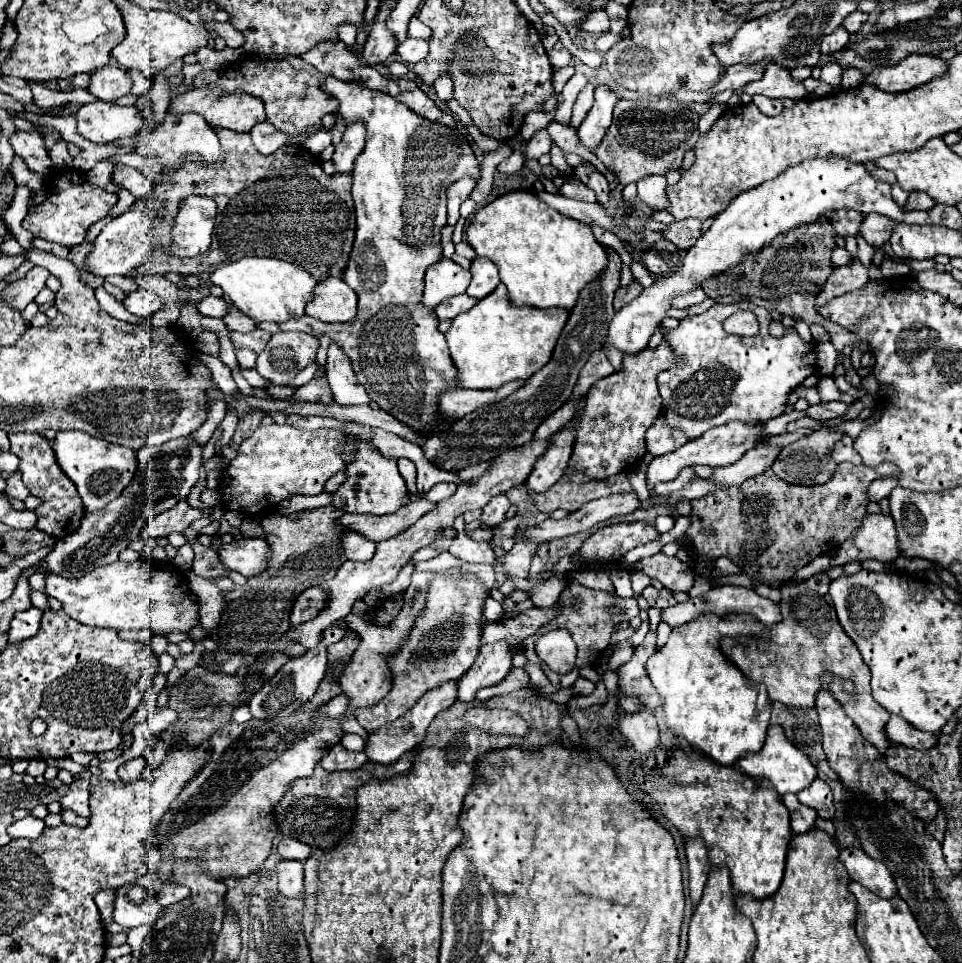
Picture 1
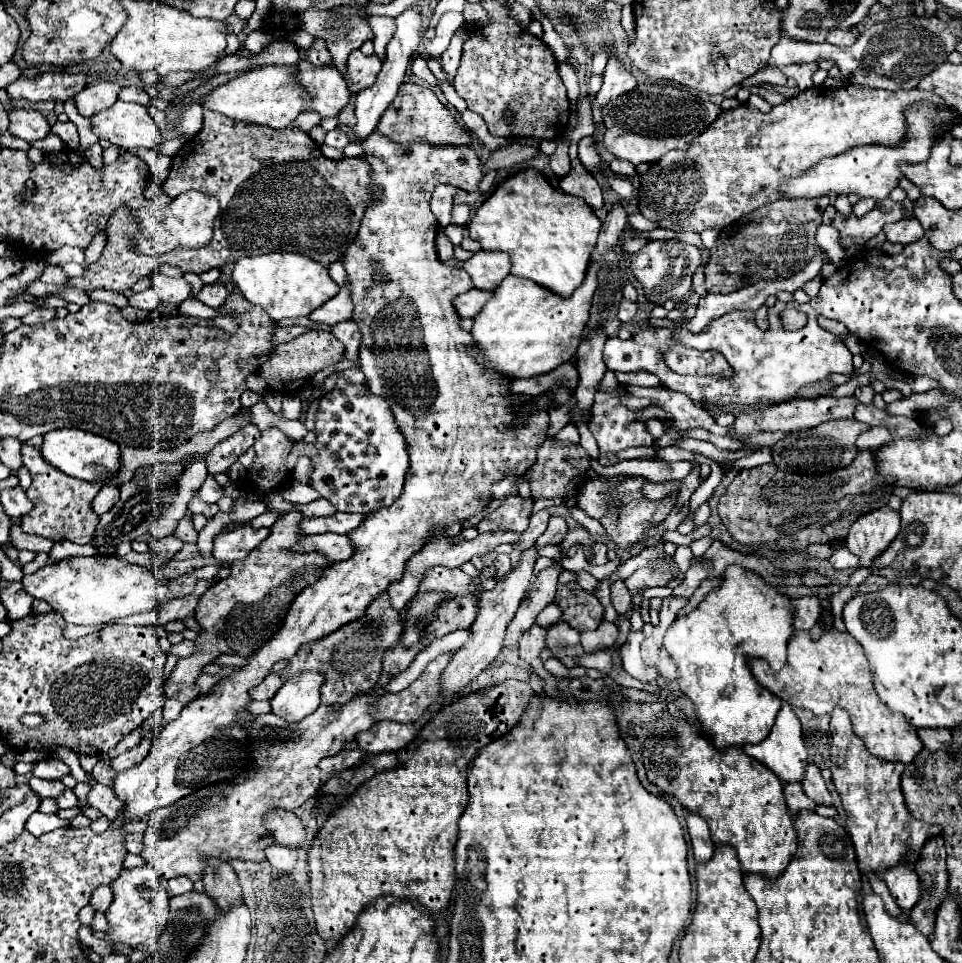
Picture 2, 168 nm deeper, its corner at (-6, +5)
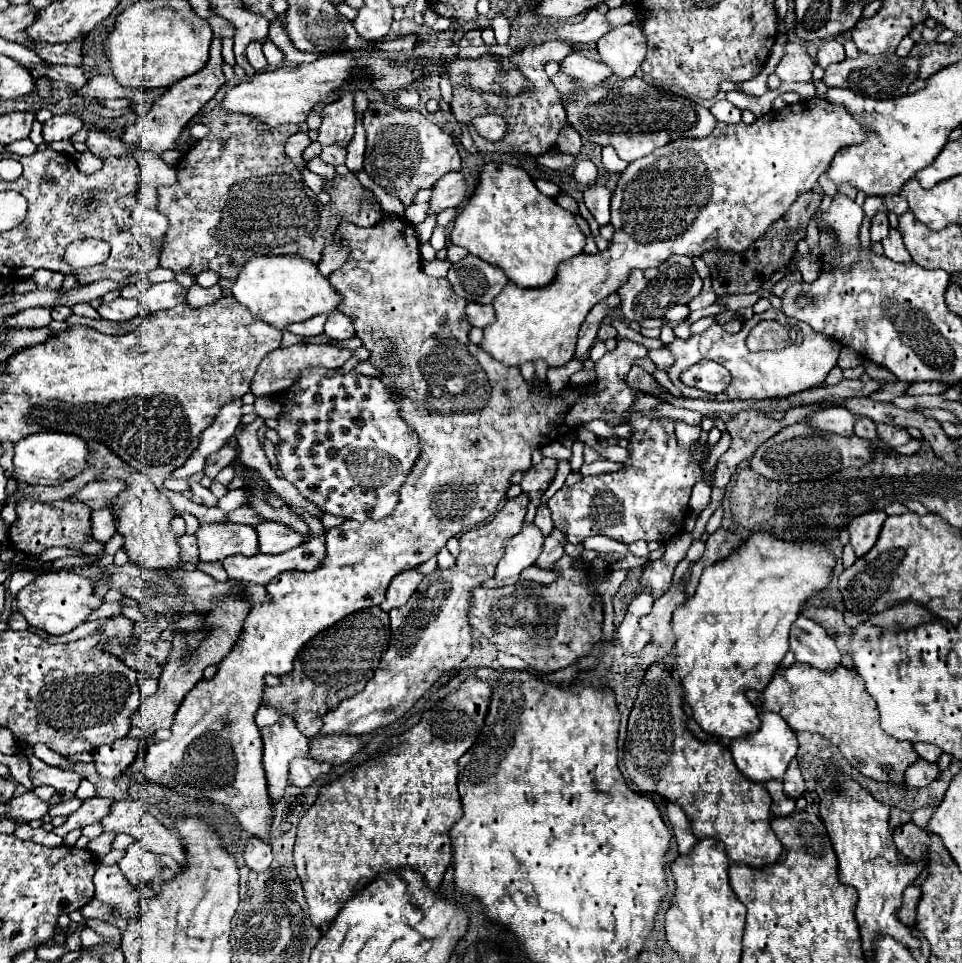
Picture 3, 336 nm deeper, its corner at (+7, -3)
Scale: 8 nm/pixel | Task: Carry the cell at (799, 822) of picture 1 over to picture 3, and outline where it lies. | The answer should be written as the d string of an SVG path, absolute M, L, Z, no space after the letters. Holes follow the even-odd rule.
M766 782L766 790L772 796L772 814L774 816L786 816L794 812L794 798L788 798L788 794L784 794L782 790L782 782Z

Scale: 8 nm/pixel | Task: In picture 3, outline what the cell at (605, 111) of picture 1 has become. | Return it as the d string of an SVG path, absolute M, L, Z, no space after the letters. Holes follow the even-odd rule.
M624 24L608 32L598 42L602 62L614 70L614 76L606 80L608 88L614 88L618 80L634 76L646 56L646 38L640 26Z

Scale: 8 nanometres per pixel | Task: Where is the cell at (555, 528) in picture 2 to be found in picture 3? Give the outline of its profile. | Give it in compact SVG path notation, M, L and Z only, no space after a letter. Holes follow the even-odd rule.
M542 502L542 504L538 506L538 512L536 512L536 518L534 518L534 524L542 530L544 536L548 536L548 534L552 532L554 522L552 522L552 518L550 518L550 508L546 506L546 502Z

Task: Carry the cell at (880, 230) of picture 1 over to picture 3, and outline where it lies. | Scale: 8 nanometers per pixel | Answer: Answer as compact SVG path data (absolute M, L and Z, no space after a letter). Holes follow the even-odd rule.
M890 228L890 234L882 240L882 246L884 246L884 254L894 262L910 262L912 260L908 250L904 248L902 236L896 228Z

